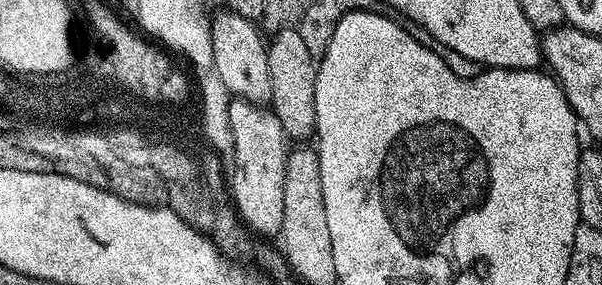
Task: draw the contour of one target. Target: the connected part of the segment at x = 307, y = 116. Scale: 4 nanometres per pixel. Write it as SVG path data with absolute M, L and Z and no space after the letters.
M285 28L275 33L269 39L266 51L268 52L268 73L272 76L272 100L268 104L269 109L280 120L282 131L287 139L302 138L298 140L310 140L315 137L318 121L316 120L316 76L318 75L318 62L308 52L300 32L296 28Z

